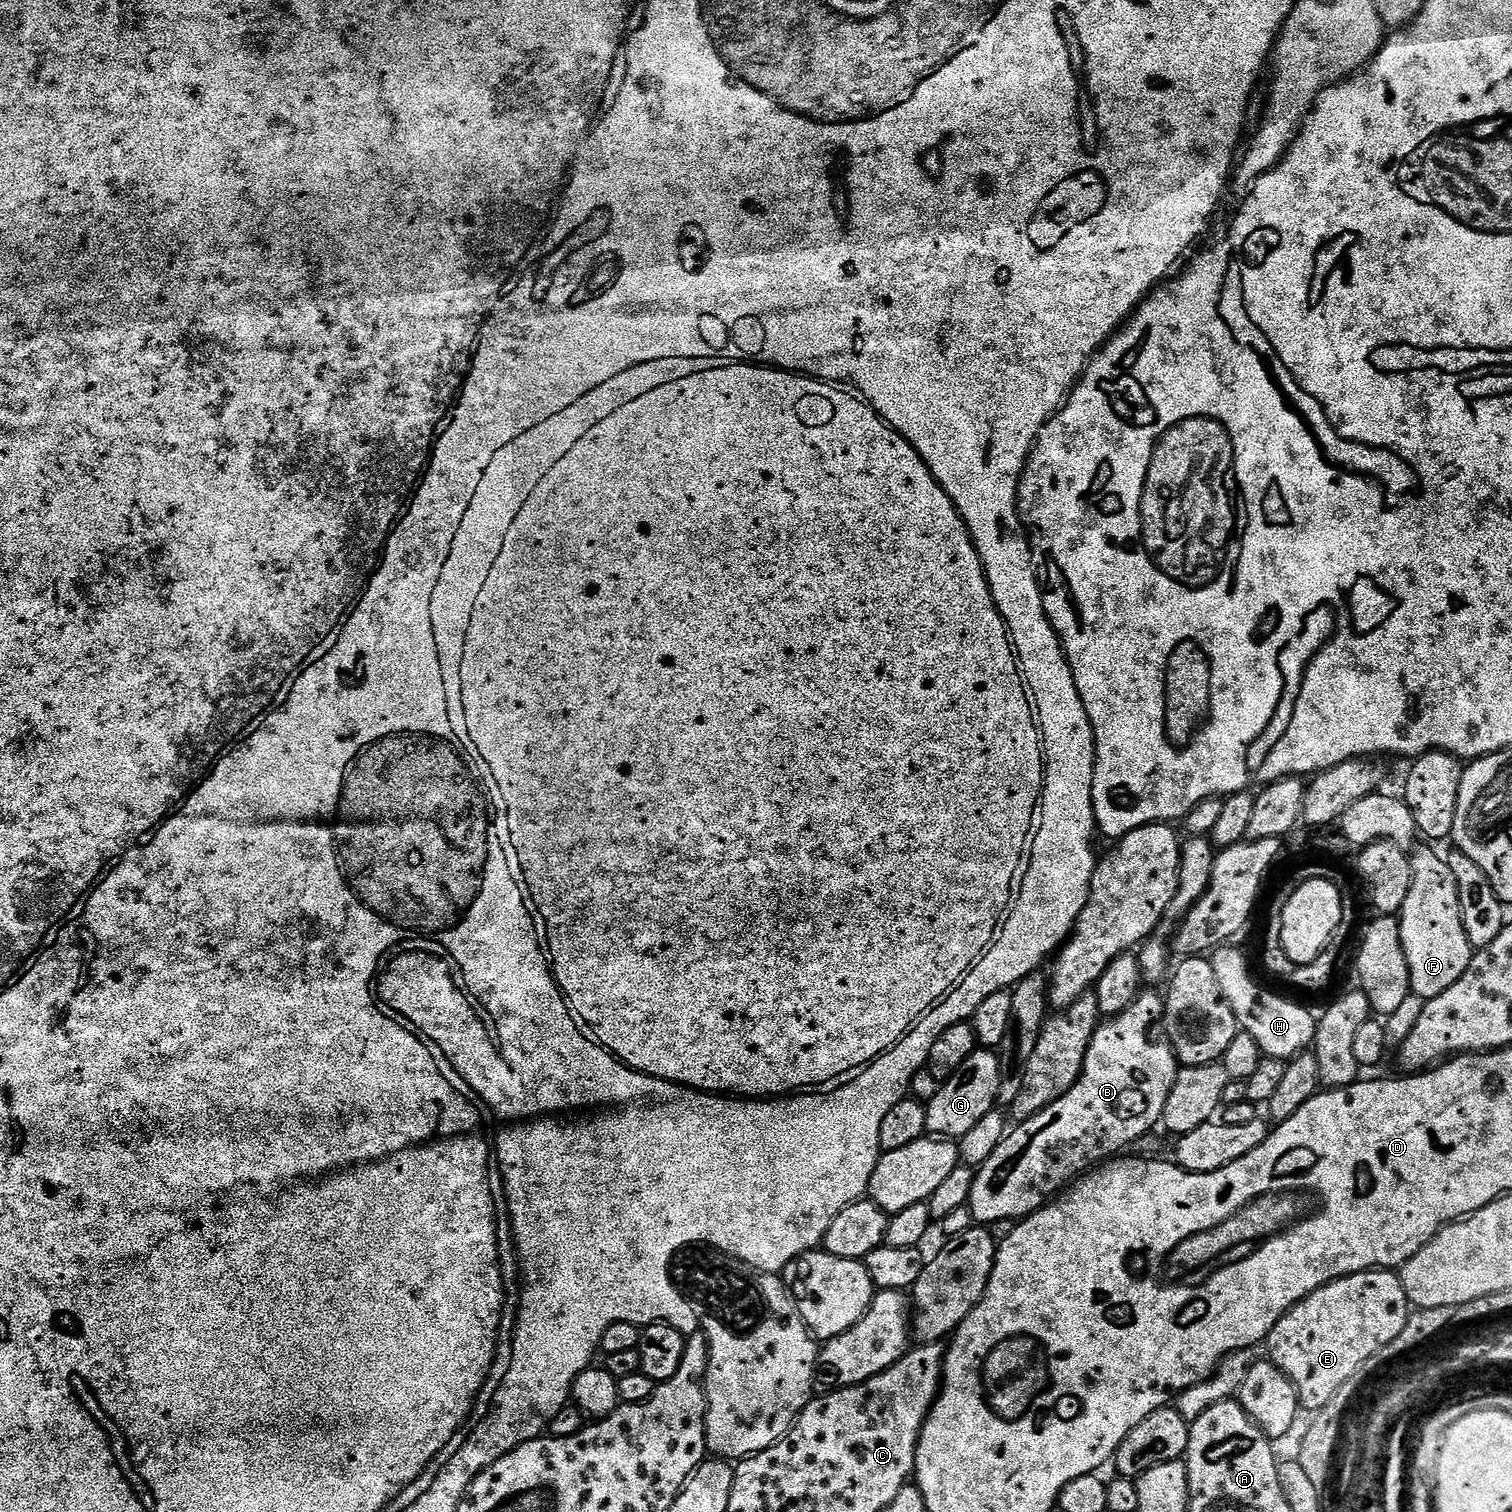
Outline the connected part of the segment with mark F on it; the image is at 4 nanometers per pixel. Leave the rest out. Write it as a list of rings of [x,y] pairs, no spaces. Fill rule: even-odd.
[[[1417,847],[1411,853],[1412,885],[1410,894],[1406,894],[1406,906],[1402,906],[1398,919],[1410,970],[1411,995],[1421,996],[1427,1002],[1450,990],[1450,986],[1454,986],[1454,982],[1466,974],[1466,966],[1470,966],[1474,949],[1466,938],[1466,926],[1462,926],[1454,870],[1450,870],[1443,855],[1439,856],[1432,849],[1435,847],[1424,847],[1428,848]]]

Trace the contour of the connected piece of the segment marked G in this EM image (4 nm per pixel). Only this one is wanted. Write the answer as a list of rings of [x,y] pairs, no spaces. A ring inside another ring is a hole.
[[[977,1050],[962,1062],[962,1066],[948,1080],[939,1085],[932,1101],[926,1104],[926,1126],[928,1132],[936,1138],[959,1138],[970,1134],[986,1114],[990,1114],[997,1107],[1000,1082],[1000,1057],[992,1050]]]

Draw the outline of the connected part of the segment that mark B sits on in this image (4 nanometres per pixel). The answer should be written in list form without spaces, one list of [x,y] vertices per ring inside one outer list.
[[[1144,990],[1136,1001],[1122,1014],[1105,1019],[1096,1029],[1094,1038],[1086,1050],[1084,1069],[1078,1082],[1058,1102],[1046,1106],[1034,1118],[1017,1123],[1016,1129],[1009,1131],[1003,1142],[990,1154],[985,1164],[979,1165],[976,1181],[972,1187],[971,1210],[973,1217],[988,1216],[989,1225],[999,1220],[1021,1221],[1049,1203],[1070,1182],[1093,1166],[1123,1153],[1136,1140],[1149,1135],[1155,1124],[1161,1123],[1166,1098],[1176,1081],[1178,1061],[1167,1043],[1152,1041],[1152,1023],[1163,1021],[1166,1016],[1166,1000],[1156,990]]]

